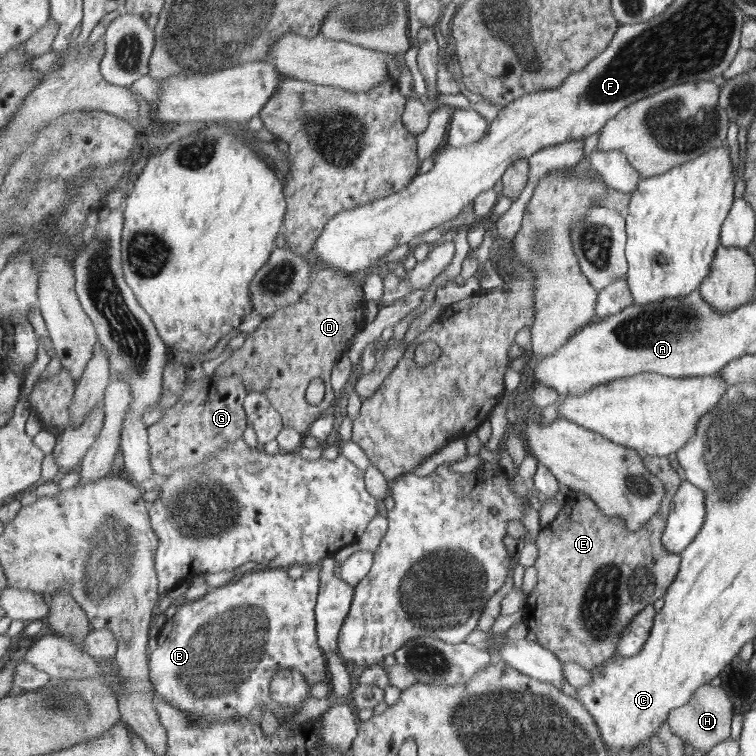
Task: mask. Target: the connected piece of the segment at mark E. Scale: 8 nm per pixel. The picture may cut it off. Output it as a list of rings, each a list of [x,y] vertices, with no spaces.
[[[673,470],[667,476],[669,478],[663,478],[667,482],[667,496],[661,504],[661,510],[637,532],[603,514],[597,502],[587,494],[573,491],[570,493],[575,498],[565,502],[553,522],[541,529],[537,536],[538,558],[534,566],[538,570],[538,584],[526,600],[522,620],[528,630],[537,636],[537,642],[551,650],[562,664],[576,663],[593,671],[613,660],[619,655],[621,632],[645,608],[664,597],[676,580],[682,563],[681,555],[672,554],[665,548],[663,533],[681,478]]]

